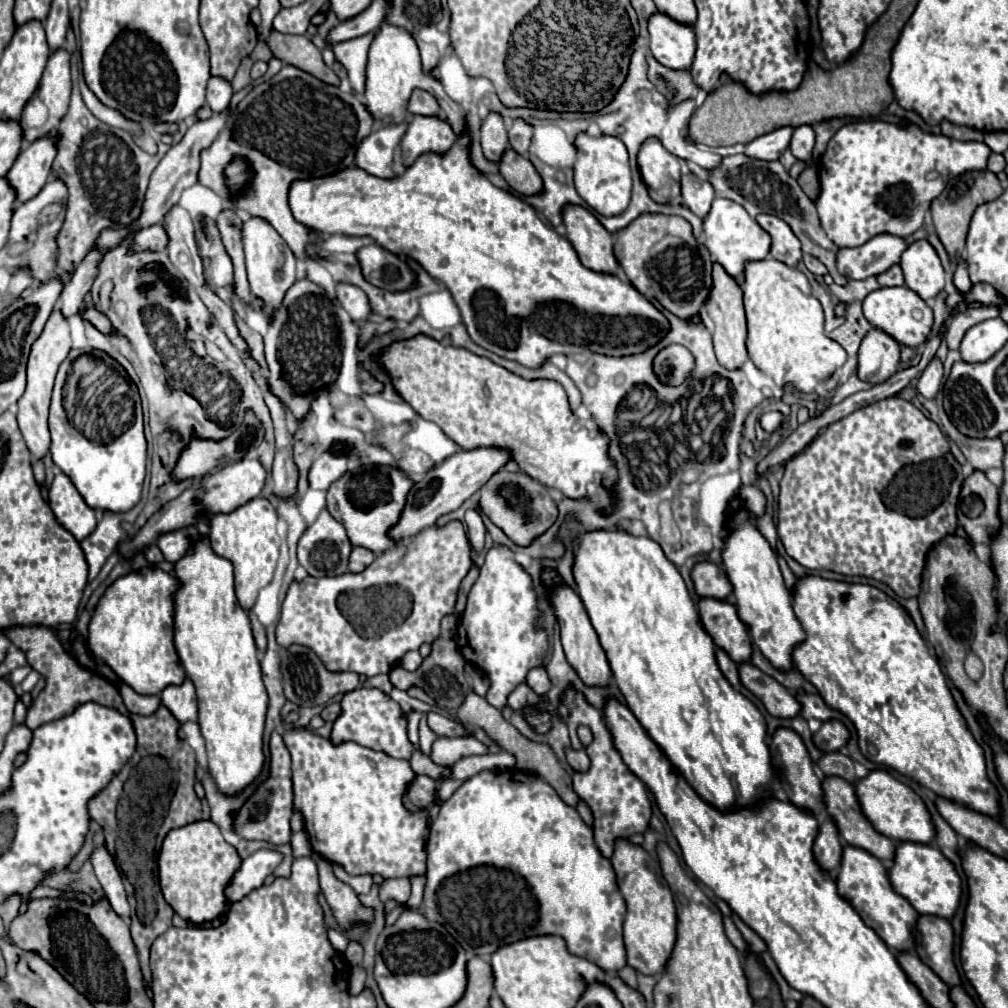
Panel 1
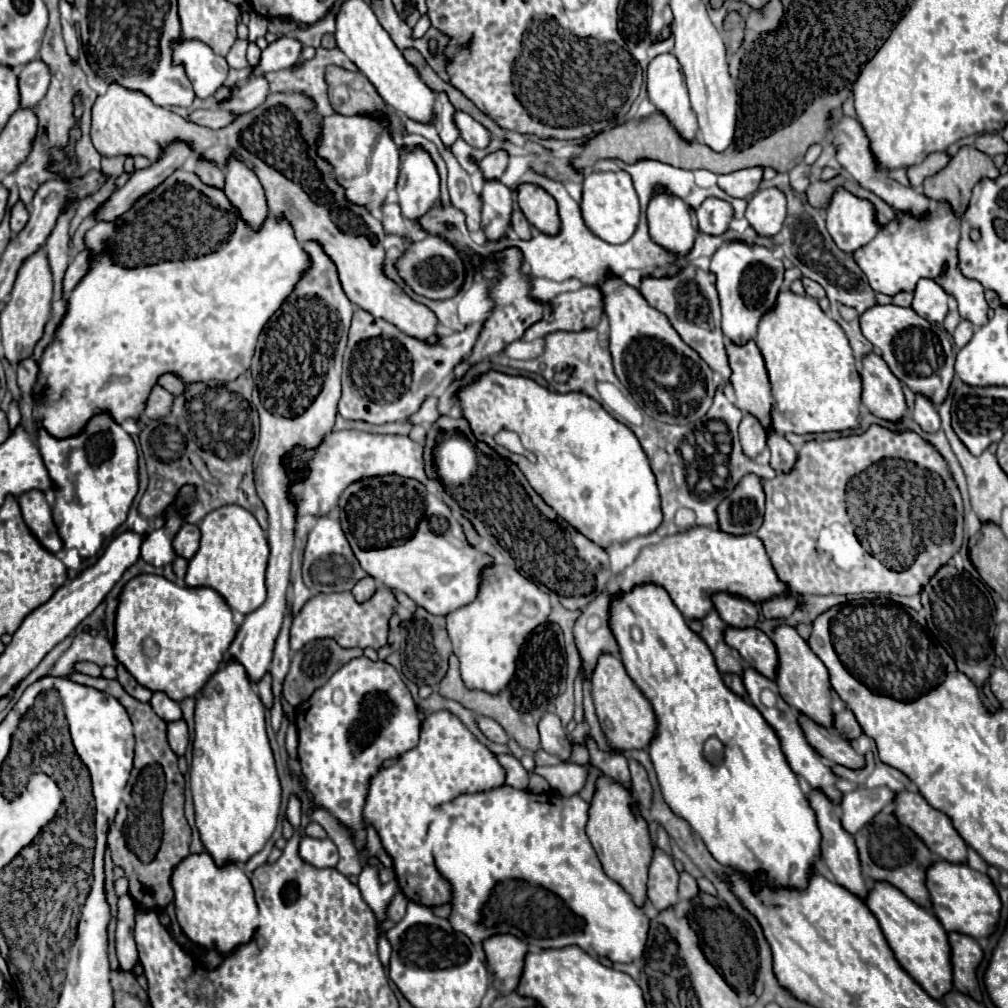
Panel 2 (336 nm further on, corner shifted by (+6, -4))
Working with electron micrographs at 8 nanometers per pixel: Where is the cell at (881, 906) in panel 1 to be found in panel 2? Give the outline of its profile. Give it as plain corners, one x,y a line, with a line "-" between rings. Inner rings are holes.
874,882
864,898
870,912
876,916
888,946
892,948
900,966
934,998
942,1000
942,996
952,990
952,972
950,972
950,946
948,936
938,918
926,908
918,906
910,898
906,898
898,888
888,882

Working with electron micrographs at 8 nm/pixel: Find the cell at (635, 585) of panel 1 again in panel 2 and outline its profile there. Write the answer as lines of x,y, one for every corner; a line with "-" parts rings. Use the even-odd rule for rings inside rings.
648,582
648,584
636,584
630,592
624,592
622,596
614,598
612,604
610,604
610,630
612,630
614,638
616,638
616,644
620,646
620,660
624,664
624,668
626,668
626,674
634,680
634,684
642,690
642,694
650,700
652,708
654,708
654,714
656,714
656,734
654,734
654,738
652,738
652,742
648,746
648,752
650,752
650,758
652,758
656,774
658,774
662,796
668,802
668,806
672,808
672,812
678,814
678,816
682,816
694,828
694,832
698,832
702,836
702,840
704,840
706,848
710,850
710,854
722,866
726,866
728,870
744,872
744,874
750,874
750,876
754,876
756,872
766,872
768,878
774,882
774,886
806,888
810,870
816,864
816,858
820,856
820,832
818,832
818,826
816,826
814,810
810,808
808,798
800,790
796,774
792,772
792,768
786,762
786,756
780,750
780,740
778,740
776,732
770,728
770,724
764,720
764,716
752,704
744,702
740,696
736,696
724,684
724,680
722,680
722,676
720,676
720,672
716,668
716,662
714,662
714,656
712,656
710,648
706,646
706,642
694,630
690,630
690,626
686,624
682,612
678,612
678,608
674,606
670,594
662,586
652,584
652,582
-
708,738
718,738
724,744
724,748
728,750
728,752
724,752
724,760
722,760
720,766
716,766
716,764
712,764
710,760
704,758
702,748
704,748
704,742

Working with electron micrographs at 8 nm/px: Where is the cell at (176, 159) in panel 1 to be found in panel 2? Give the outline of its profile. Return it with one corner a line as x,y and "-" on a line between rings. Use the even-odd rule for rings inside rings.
264,76
250,78
246,84
238,86
234,94
222,102
216,102
216,108
222,108
230,114
246,114
254,110
268,96
268,82

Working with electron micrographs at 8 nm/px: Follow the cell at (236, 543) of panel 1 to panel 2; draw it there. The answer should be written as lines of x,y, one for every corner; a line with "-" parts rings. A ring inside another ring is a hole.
222,506
200,524
200,548
190,560
186,586
206,586
216,590
232,610
250,614
266,600
266,566
270,544
252,512
242,506

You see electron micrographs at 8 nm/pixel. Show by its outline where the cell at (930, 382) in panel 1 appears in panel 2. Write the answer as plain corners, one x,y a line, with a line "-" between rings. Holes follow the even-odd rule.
916,394
916,408
912,412
912,418
920,424
920,428
924,432
936,432
936,430
940,430
938,410
936,410
934,402
928,396
924,396
924,394

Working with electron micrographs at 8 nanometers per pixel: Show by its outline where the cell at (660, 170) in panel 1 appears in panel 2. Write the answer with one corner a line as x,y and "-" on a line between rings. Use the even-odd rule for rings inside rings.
662,186
656,188
648,204
648,226
652,240
670,252
686,254
696,238
688,206
682,198
668,194

